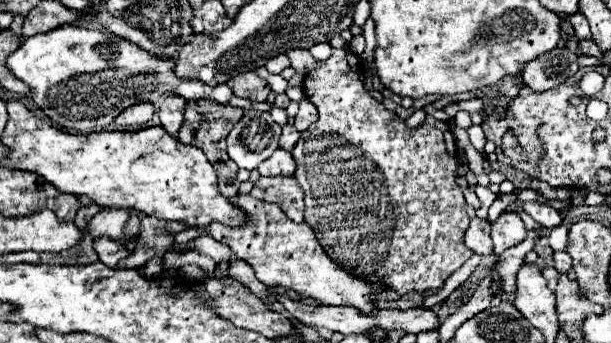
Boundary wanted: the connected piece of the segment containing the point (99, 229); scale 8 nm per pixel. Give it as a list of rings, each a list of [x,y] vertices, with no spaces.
[[[103,208],[103,210],[91,220],[87,232],[91,232],[93,238],[109,236],[111,240],[121,242],[123,228],[125,228],[125,224],[127,224],[127,216],[129,216],[129,210],[127,210],[127,208],[119,208],[119,210]]]

